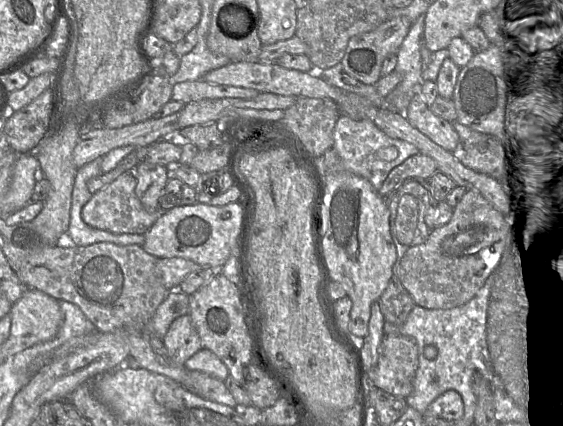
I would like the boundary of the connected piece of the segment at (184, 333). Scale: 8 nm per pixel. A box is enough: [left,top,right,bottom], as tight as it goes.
[161,314,203,366]

